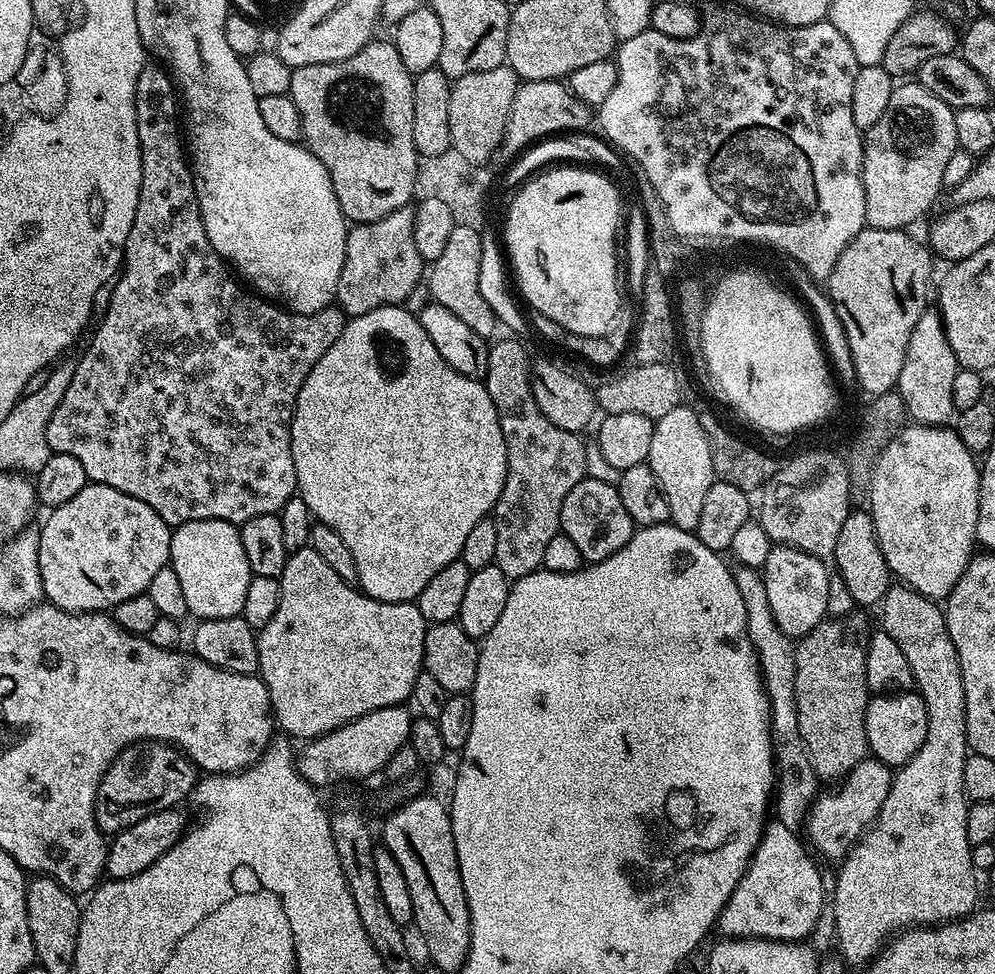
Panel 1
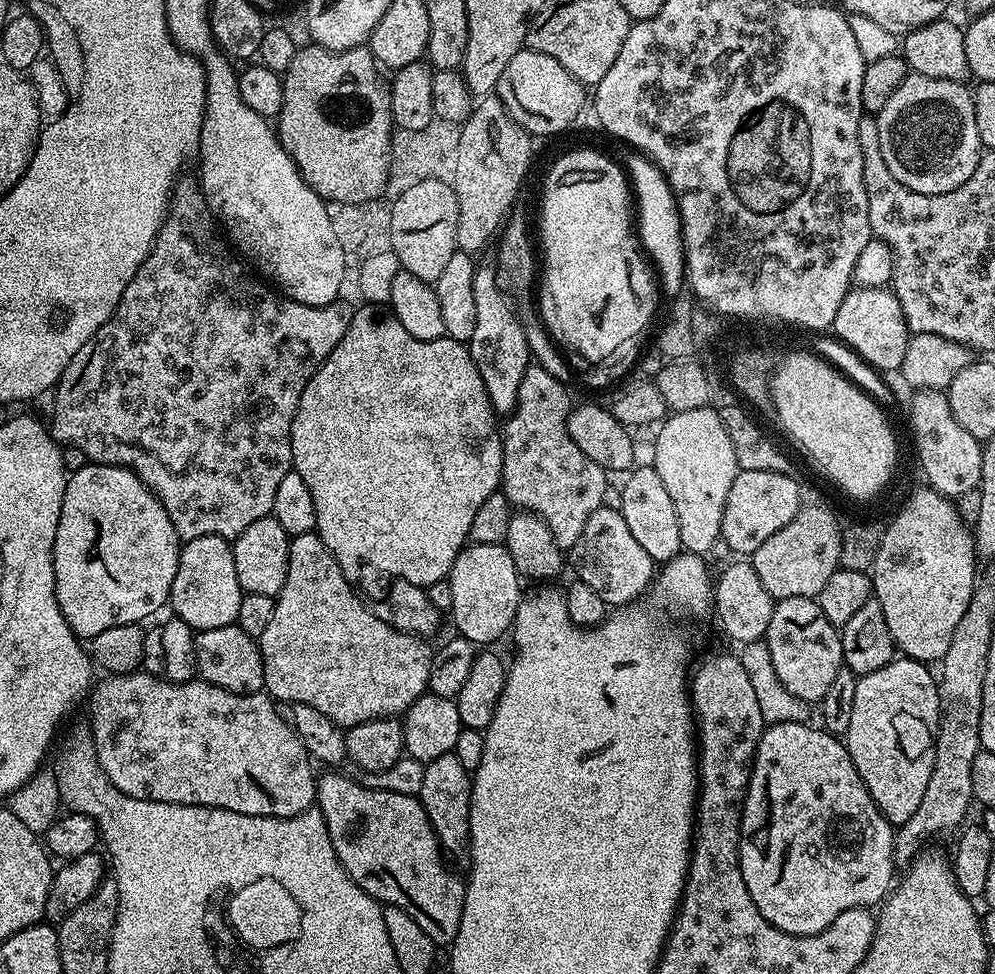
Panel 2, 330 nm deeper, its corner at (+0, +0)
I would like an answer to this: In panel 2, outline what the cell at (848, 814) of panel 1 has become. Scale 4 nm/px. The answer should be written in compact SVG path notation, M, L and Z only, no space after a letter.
M782 722L781 724L769 724L765 727L756 747L756 757L752 759L752 776L748 780L748 793L744 795L744 809L740 815L740 869L742 870L742 882L746 882L746 890L750 894L750 898L754 898L754 906L758 906L762 918L766 918L766 922L770 922L775 928L791 936L813 936L822 930L826 930L826 926L830 926L830 922L834 922L834 918L838 918L838 914L842 914L846 910L854 910L855 908L871 909L873 906L879 905L887 897L894 884L894 876L892 880L892 868L894 869L893 825L889 824L888 819L878 810L874 798L870 798L870 790L866 790L866 786L850 758L847 743L843 739L833 736L831 732L825 732L823 727L816 726L816 728L811 728L810 725L811 723L808 722Z

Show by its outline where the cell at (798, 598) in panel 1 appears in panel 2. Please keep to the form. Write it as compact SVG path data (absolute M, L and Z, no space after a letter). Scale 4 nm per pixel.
M791 596L775 601L766 643L770 650L770 658L774 662L774 670L778 670L778 678L782 678L782 686L786 686L786 690L790 690L794 698L805 702L819 702L826 690L830 690L830 682L834 682L838 670L844 663L840 632L826 618L826 614L822 614L819 599L811 596Z

